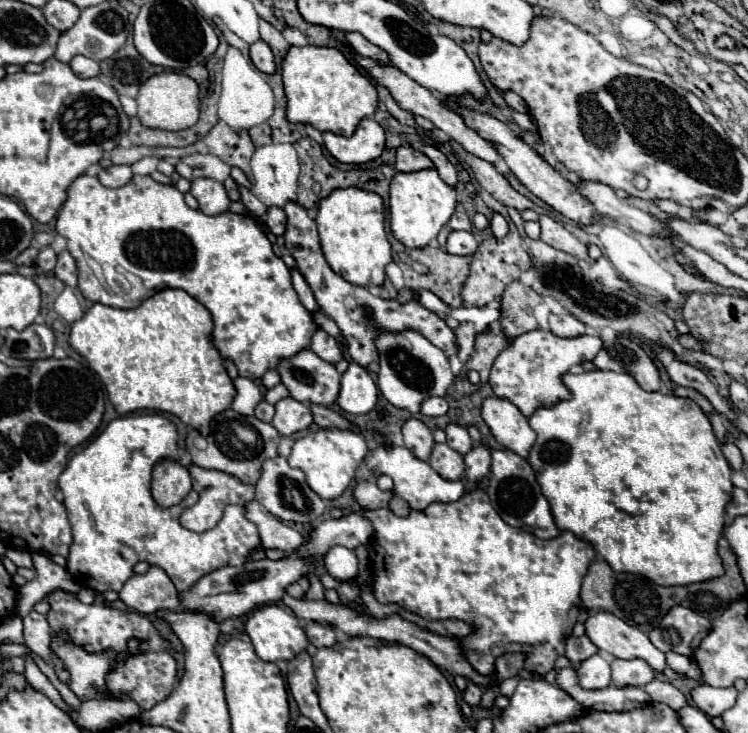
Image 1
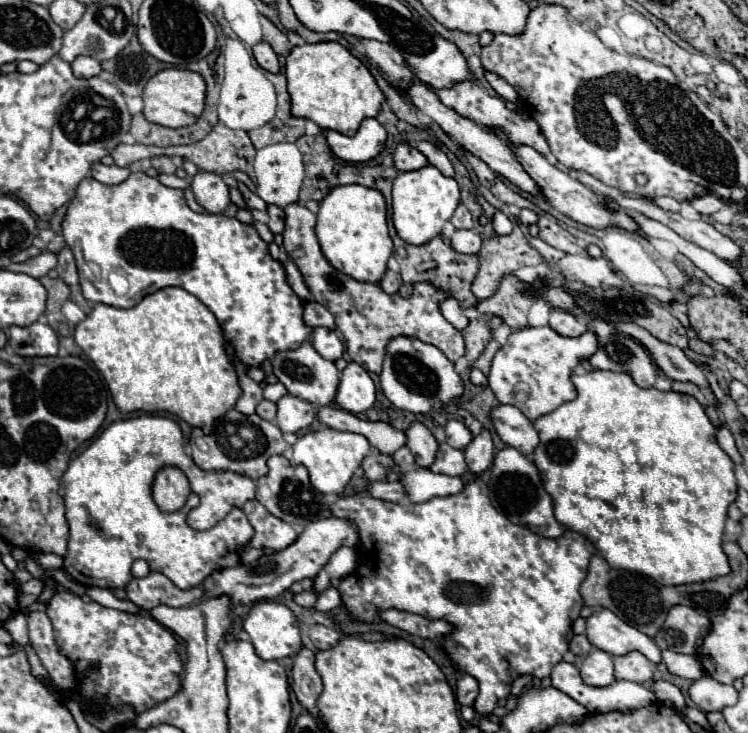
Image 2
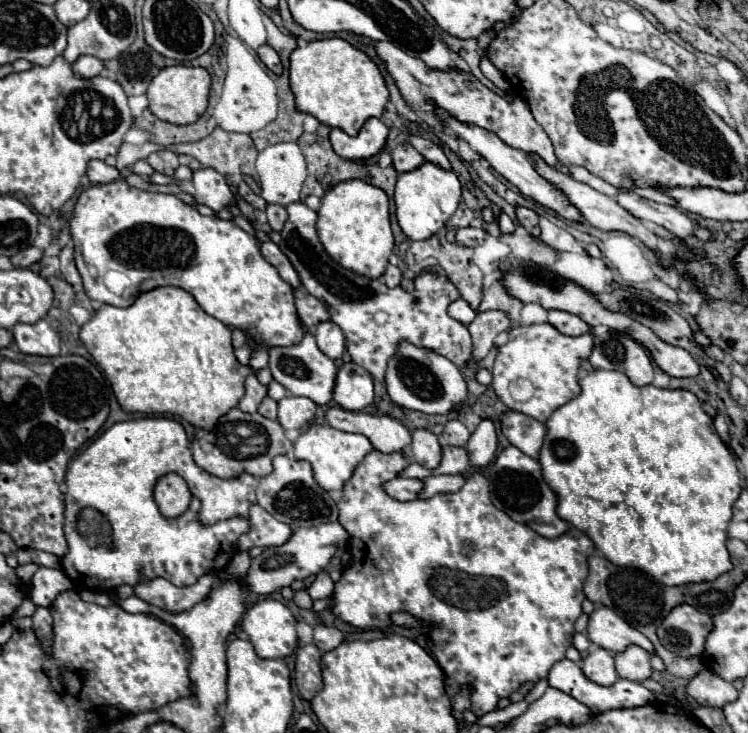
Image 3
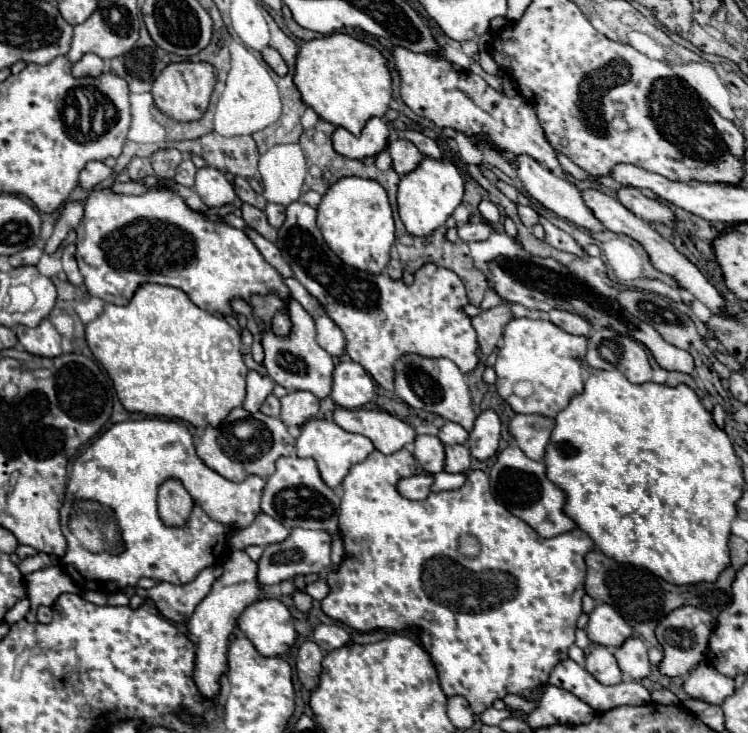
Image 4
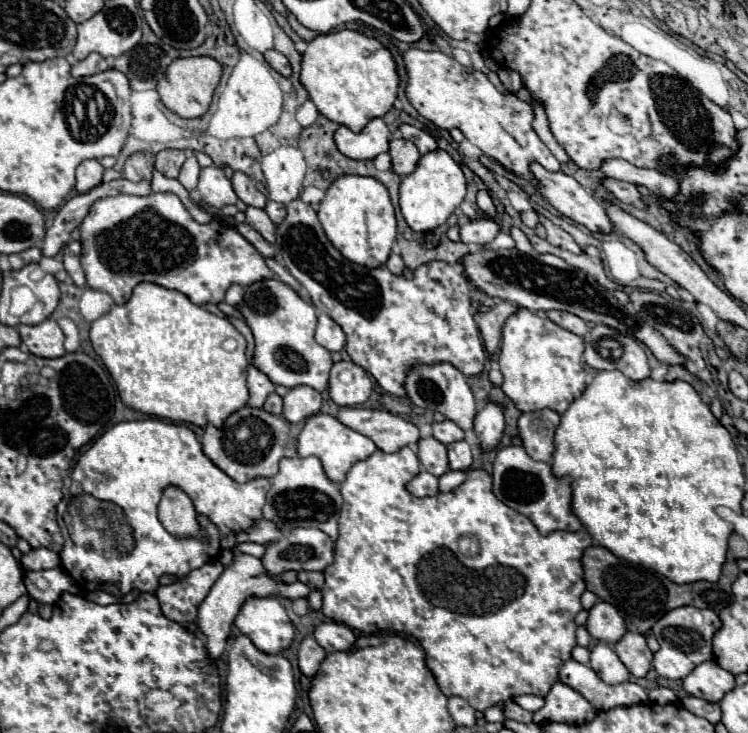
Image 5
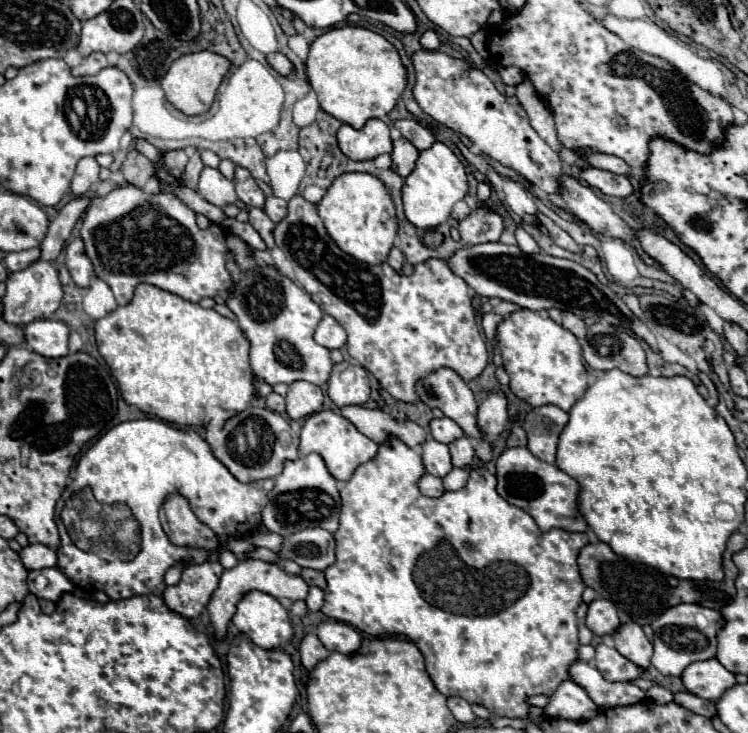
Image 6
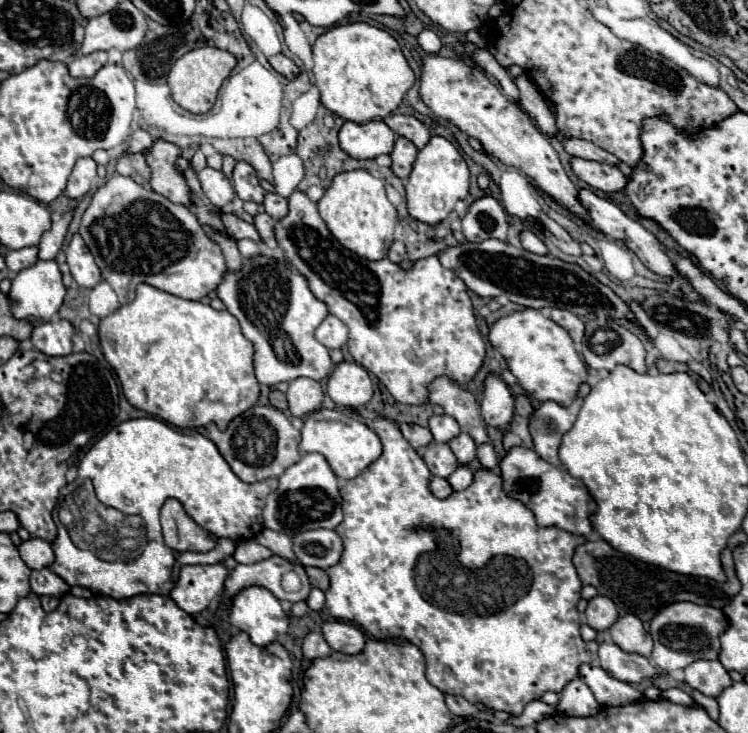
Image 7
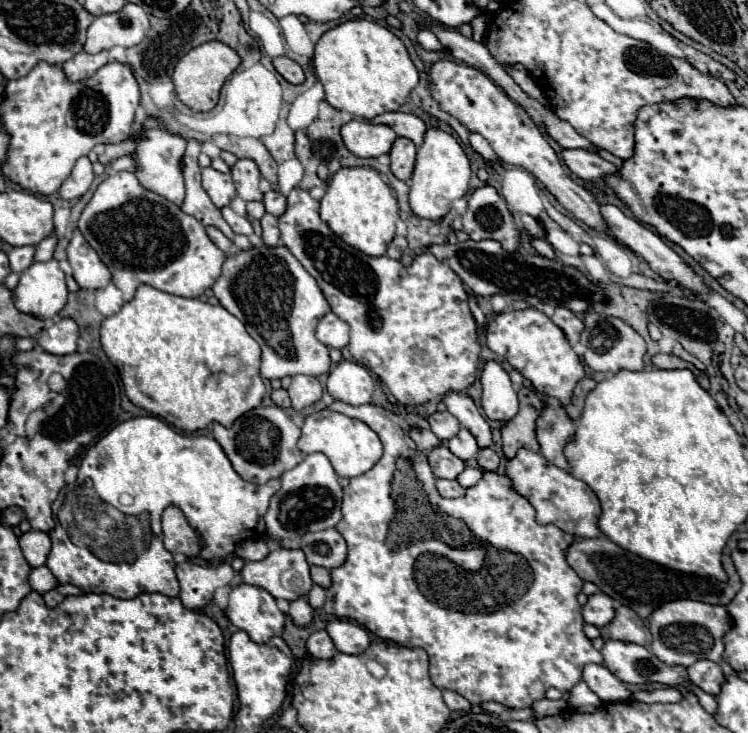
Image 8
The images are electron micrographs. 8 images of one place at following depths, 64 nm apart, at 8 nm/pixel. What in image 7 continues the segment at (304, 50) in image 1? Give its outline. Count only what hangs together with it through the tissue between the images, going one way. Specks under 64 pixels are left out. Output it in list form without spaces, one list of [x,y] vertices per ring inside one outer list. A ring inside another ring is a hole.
[[[366,22],[334,26],[312,46],[314,80],[322,104],[344,120],[370,122],[392,114],[414,86],[416,76],[404,58],[400,44],[386,32]]]

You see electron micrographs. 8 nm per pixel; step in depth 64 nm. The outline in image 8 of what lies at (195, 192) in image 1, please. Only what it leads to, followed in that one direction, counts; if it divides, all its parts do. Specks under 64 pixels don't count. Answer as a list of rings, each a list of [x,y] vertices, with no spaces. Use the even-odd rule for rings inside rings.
[[[204,168],[202,170],[202,186],[208,192],[210,200],[222,208],[228,206],[232,202],[232,198],[236,196],[236,188],[234,188],[234,180],[230,174],[222,174],[214,168]]]

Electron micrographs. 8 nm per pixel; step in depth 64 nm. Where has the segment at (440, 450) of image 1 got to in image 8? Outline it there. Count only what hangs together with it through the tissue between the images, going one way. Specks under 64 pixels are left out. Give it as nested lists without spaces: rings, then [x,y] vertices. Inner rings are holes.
[[[462,428],[458,432],[458,436],[448,440],[448,448],[452,454],[456,454],[460,460],[468,460],[474,458],[478,454],[478,444],[474,440],[474,436],[470,436],[470,432],[466,432],[466,428]]]

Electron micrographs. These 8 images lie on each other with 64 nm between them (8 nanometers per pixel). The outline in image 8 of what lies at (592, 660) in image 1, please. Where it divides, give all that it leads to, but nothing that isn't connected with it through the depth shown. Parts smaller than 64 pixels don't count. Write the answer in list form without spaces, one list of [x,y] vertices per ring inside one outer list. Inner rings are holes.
[[[608,640],[604,644],[604,648],[602,648],[602,654],[604,654],[604,664],[610,668],[610,672],[614,672],[614,676],[618,676],[618,680],[622,680],[626,684],[634,684],[634,686],[642,686],[642,684],[664,684],[664,686],[672,686],[672,688],[686,686],[688,690],[694,690],[694,694],[700,698],[702,706],[710,714],[716,712],[716,700],[690,682],[690,678],[686,676],[686,668],[682,668],[680,664],[676,664],[674,668],[670,668],[668,664],[662,664],[662,660],[658,660],[650,652],[648,646],[642,646],[642,644],[626,644],[626,642],[620,642],[620,640]]]

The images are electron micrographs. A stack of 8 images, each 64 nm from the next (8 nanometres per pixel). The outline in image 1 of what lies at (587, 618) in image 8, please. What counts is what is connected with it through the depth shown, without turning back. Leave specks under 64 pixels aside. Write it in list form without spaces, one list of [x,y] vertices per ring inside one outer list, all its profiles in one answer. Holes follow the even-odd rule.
[[[594,612],[584,622],[586,636],[604,652],[616,658],[642,658],[654,670],[662,672],[666,666],[664,654],[650,642],[650,638],[626,624],[624,620],[616,618],[612,612]]]

